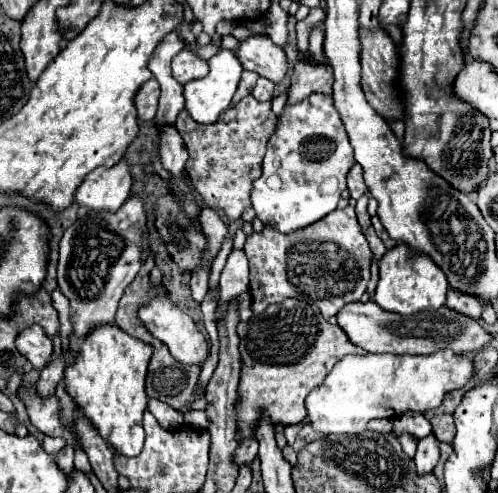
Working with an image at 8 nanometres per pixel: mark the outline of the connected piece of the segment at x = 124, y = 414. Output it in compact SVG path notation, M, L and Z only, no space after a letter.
M116 325L92 329L84 339L76 339L72 347L78 351L76 361L66 369L64 387L76 409L92 423L98 435L120 455L134 457L142 451L144 429L142 415L146 411L146 369L152 357L152 347L140 343Z

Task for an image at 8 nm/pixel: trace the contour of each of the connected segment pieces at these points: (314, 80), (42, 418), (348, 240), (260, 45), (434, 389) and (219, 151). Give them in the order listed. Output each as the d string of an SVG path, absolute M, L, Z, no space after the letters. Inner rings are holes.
M300 55L294 65L288 103L300 103L312 93L332 95L332 67L328 67L328 63L314 63L306 55Z
M20 383L16 395L24 401L26 405L26 411L28 411L28 417L32 421L34 427L38 427L42 433L46 435L52 435L52 437L64 437L68 445L74 446L75 458L74 458L74 468L83 471L91 471L90 463L87 462L88 457L86 453L80 449L74 440L73 435L70 435L68 429L62 427L60 423L60 415L58 415L58 399L54 395L50 397L38 397L34 393L34 385L30 387L24 387L24 383ZM81 461L82 467L81 467Z
M354 207L328 213L328 217L312 223L296 235L284 235L272 227L248 235L244 253L250 263L250 295L252 311L260 315L268 305L284 299L308 299L328 319L346 303L360 301L370 281L372 251L356 221Z
M248 35L234 49L240 65L248 71L256 71L260 77L280 83L288 71L286 53L282 47L274 45L268 35Z
M436 351L436 355L392 355L392 353L366 353L366 355L348 355L336 367L326 375L324 383L310 391L306 399L306 409L312 427L318 433L330 435L356 435L362 433L370 419L386 417L394 419L400 417L406 411L418 411L426 413L430 409L436 409L442 405L446 393L452 393L456 389L462 389L474 375L474 363L466 355L456 355L454 351Z
M248 95L226 109L214 125L198 125L188 117L188 111L180 111L176 127L190 155L186 169L194 189L202 195L208 207L224 211L228 219L238 219L242 211L250 207L252 183L262 173L260 165L266 153L266 143L276 129L276 115L270 109L270 101L260 103Z

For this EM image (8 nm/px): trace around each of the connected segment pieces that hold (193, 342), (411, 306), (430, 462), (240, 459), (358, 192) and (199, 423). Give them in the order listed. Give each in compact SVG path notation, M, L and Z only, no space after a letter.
M156 295L156 297L152 297L148 303L144 303L144 305L140 307L138 315L140 315L140 321L144 321L144 327L146 327L156 339L160 339L160 341L168 347L168 351L170 351L180 363L186 363L186 365L202 365L202 363L206 361L206 357L208 357L208 345L206 345L204 335L196 329L194 321L192 321L186 313L182 313L182 311L178 309L178 305L176 305L170 297L166 297L166 295Z
M396 245L380 259L380 281L374 293L374 301L384 309L400 315L412 315L420 311L436 311L444 305L448 291L446 275L426 255L408 255L406 245Z
M428 435L428 437L420 439L420 441L418 441L418 451L416 451L416 457L414 457L418 475L432 473L432 469L434 469L436 463L438 463L438 459L440 459L438 439L436 439L434 435Z
M246 439L238 445L238 449L232 453L232 461L242 467L242 465L250 465L258 455L258 441L256 439Z
M354 165L350 169L350 173L348 173L348 189L350 189L352 199L360 199L368 191L368 187L366 187L366 183L362 179L362 167L360 165Z
M186 411L184 413L184 425L192 427L192 429L206 429L208 427L208 419L204 415L204 411Z

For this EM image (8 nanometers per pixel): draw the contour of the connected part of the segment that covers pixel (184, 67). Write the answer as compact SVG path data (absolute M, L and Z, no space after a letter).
M184 49L172 59L172 75L180 85L184 85L188 81L206 77L208 75L208 63L202 61L200 57L196 57L190 49Z

